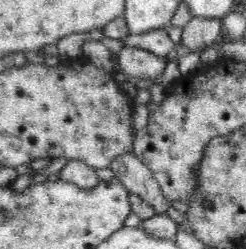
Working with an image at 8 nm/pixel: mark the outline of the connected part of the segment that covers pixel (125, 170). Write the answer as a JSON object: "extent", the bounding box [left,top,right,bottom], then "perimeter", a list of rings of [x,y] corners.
{"extent":[109,151,170,215],"perimeter":[[[134,151],[112,160],[109,168],[113,170],[115,180],[124,185],[129,193],[136,194],[144,200],[158,215],[167,214],[170,202],[164,197],[150,170],[139,162]]]}

